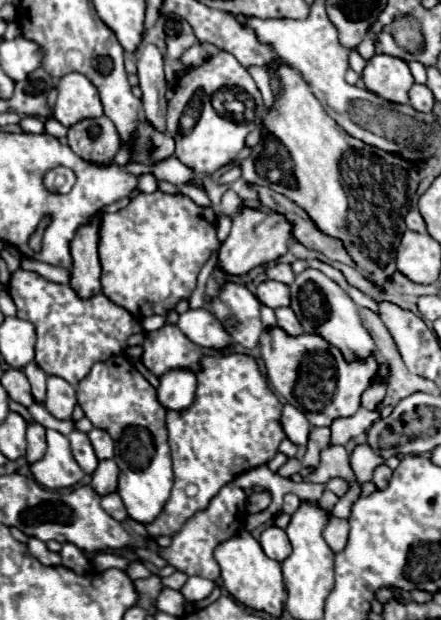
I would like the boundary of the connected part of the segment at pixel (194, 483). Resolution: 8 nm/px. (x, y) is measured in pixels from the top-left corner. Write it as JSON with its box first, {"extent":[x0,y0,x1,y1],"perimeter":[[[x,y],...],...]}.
{"extent":[145,353,285,539],"perimeter":[[[243,353],[205,355],[197,373],[195,401],[183,411],[166,414],[174,483],[161,515],[145,525],[147,533],[155,539],[175,535],[187,519],[207,509],[223,485],[271,461],[285,437],[279,423],[281,411],[281,401],[269,389],[253,357]]]}

